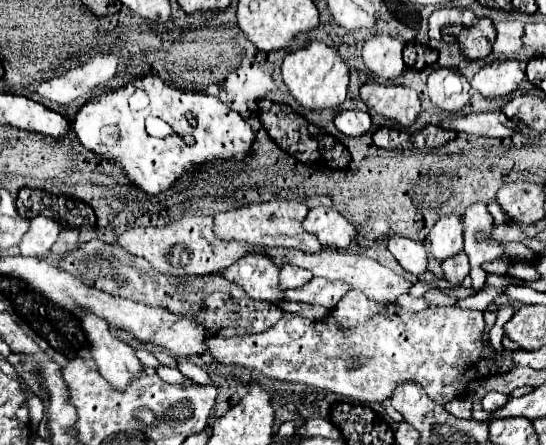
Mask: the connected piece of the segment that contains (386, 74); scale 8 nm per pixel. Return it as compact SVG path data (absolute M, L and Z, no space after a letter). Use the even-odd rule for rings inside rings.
M374 36L364 42L362 60L366 68L380 80L396 80L404 70L404 44L390 36Z

